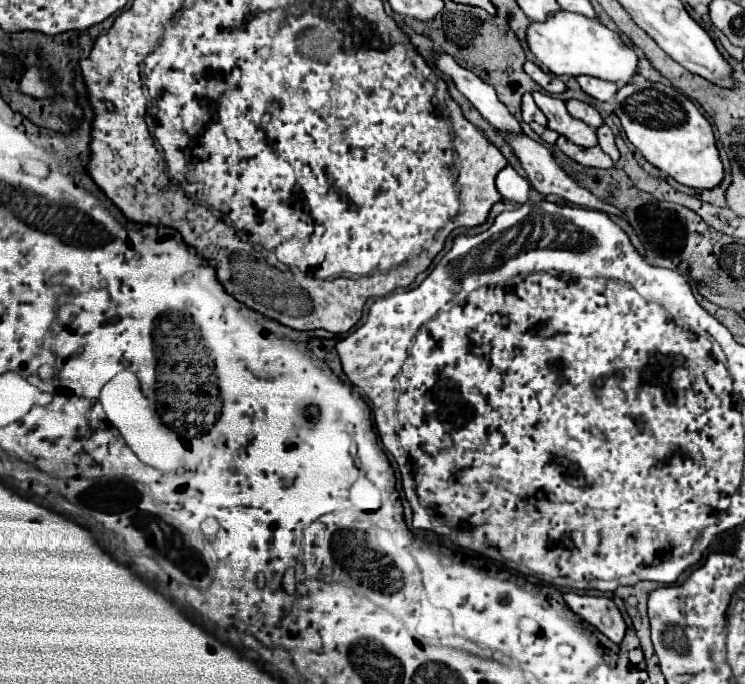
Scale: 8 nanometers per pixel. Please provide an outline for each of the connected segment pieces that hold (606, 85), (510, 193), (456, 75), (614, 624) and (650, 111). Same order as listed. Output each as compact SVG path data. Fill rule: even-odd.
M578 77L576 81L580 83L582 91L586 91L590 97L594 97L598 101L610 101L618 91L618 85L614 85L610 81L598 81L594 77Z
M508 165L508 169L504 169L502 173L498 173L496 177L496 187L500 191L500 195L508 201L518 201L518 173Z
M436 51L436 67L452 77L452 81L456 83L458 91L480 111L480 115L498 131L506 131L512 135L520 135L522 127L518 123L518 119L506 109L506 105L498 99L496 89L488 83L484 83L478 75L474 75L468 69L462 69L450 55L446 55L444 51Z
M564 593L564 601L576 615L580 615L584 621L594 625L610 641L614 641L614 643L622 641L622 637L626 633L626 623L612 599Z
M636 77L630 85L618 91L616 115L628 141L650 165L664 171L668 177L692 189L714 189L722 183L724 165L718 155L712 125L678 89Z

